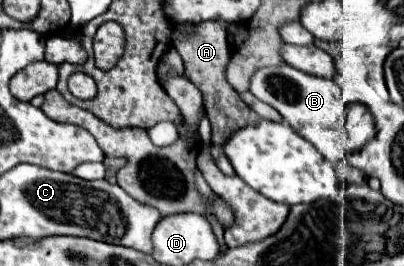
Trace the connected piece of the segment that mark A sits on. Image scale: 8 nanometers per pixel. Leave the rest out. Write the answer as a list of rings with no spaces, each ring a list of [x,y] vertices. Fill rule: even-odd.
[[[215,20],[215,22],[201,22],[195,26],[195,34],[191,38],[183,38],[179,30],[173,30],[173,46],[181,54],[185,62],[185,76],[201,90],[203,94],[203,106],[209,114],[211,122],[211,144],[223,146],[229,136],[233,136],[237,130],[257,124],[259,116],[243,104],[241,96],[227,84],[225,70],[227,70],[227,60],[231,58],[231,48],[227,40],[227,22]]]

